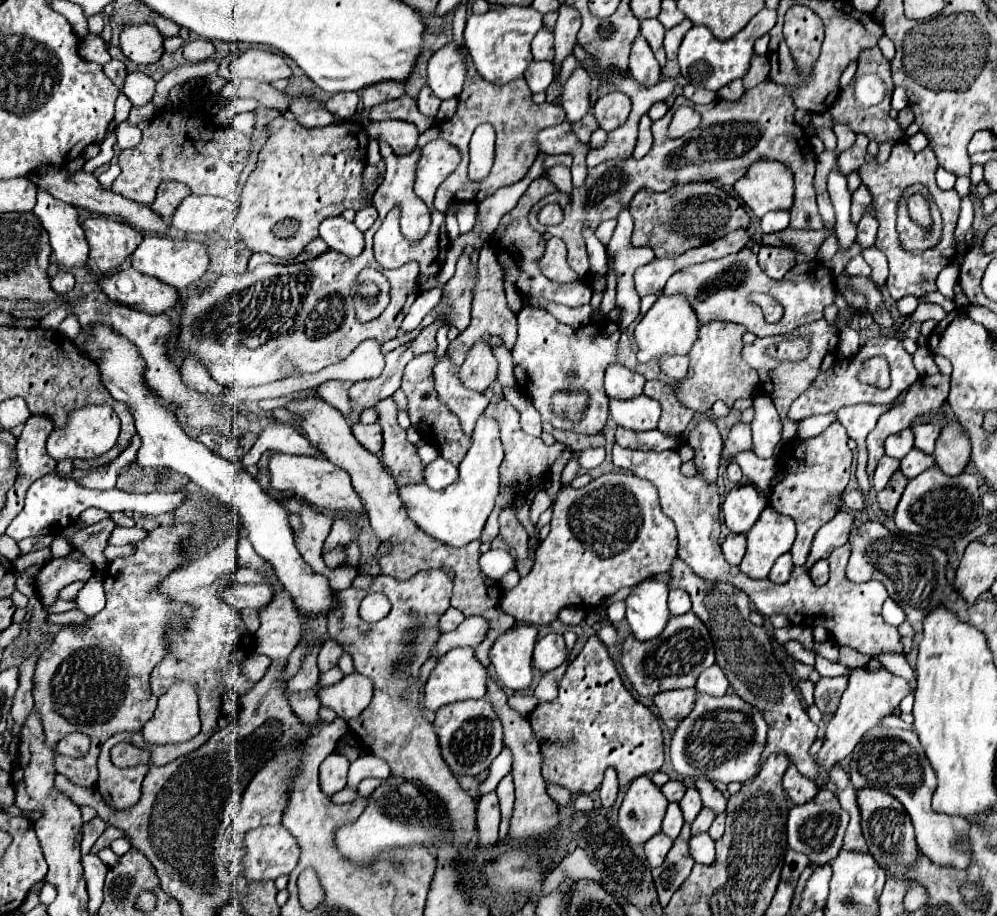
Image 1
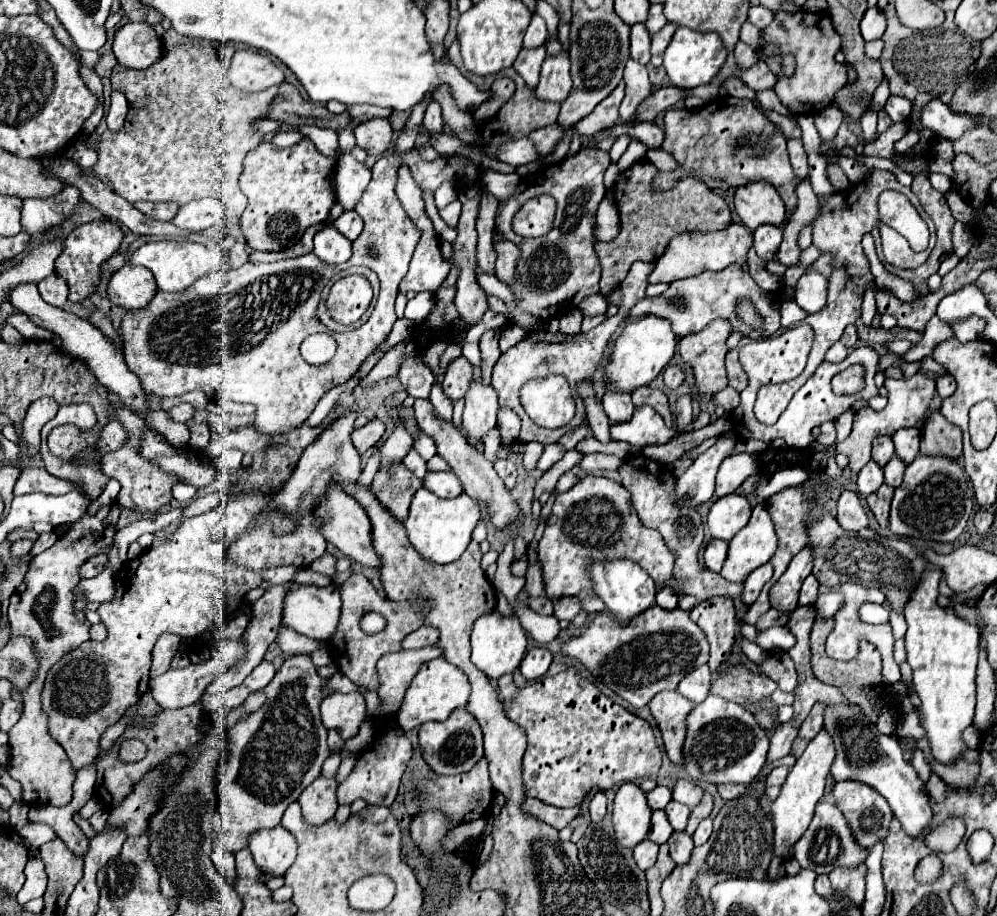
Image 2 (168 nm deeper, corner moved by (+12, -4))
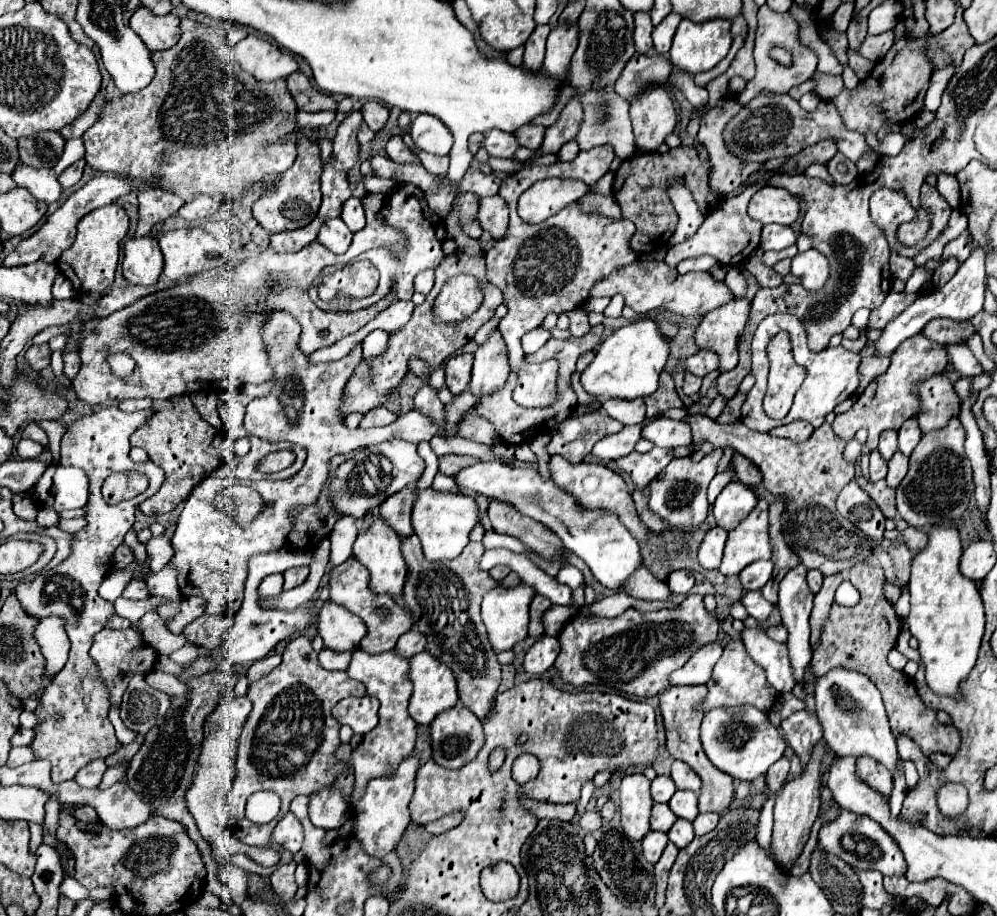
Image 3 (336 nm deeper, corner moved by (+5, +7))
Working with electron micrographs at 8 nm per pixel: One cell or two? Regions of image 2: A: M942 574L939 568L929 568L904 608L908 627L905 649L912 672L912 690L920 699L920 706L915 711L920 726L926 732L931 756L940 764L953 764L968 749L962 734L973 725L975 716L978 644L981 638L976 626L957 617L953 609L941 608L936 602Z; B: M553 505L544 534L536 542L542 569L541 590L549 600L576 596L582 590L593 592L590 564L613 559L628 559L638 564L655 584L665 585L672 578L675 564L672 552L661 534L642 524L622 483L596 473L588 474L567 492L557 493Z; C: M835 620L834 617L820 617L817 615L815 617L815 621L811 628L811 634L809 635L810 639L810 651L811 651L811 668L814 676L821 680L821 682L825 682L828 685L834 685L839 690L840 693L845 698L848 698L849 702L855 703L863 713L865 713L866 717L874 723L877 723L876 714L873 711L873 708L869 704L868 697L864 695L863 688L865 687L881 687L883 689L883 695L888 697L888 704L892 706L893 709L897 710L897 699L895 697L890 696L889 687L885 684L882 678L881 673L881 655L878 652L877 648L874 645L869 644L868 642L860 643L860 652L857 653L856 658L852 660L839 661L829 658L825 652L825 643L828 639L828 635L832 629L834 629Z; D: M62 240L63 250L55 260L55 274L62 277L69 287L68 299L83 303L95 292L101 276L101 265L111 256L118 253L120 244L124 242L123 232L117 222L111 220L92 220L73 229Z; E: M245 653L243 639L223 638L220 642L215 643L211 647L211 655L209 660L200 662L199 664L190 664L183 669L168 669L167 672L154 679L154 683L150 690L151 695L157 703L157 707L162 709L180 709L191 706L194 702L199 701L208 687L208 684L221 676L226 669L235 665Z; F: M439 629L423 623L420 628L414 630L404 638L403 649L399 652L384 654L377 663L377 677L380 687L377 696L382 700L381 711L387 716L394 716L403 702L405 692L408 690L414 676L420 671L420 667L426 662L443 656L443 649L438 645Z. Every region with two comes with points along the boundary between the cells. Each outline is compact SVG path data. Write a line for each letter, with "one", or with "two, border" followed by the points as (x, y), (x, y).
A: one
B: one
C: one
D: one
E: one
F: two, border (437, 643), (431, 643), (419, 648), (403, 649)

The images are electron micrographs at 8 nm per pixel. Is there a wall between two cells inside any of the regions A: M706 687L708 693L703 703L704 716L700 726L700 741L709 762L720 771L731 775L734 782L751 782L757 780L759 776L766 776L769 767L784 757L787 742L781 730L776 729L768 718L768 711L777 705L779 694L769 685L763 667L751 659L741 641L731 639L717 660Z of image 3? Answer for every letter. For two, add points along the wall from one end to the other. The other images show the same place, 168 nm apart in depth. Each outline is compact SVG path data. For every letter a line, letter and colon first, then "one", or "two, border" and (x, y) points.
A: two, border (704, 714), (715, 707), (742, 705), (754, 706), (767, 714)

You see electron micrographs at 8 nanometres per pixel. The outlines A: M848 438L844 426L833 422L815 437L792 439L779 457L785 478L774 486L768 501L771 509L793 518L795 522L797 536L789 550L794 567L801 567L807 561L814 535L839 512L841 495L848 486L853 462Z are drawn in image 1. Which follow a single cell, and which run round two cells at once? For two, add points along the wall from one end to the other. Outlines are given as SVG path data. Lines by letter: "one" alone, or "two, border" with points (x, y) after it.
A: one

